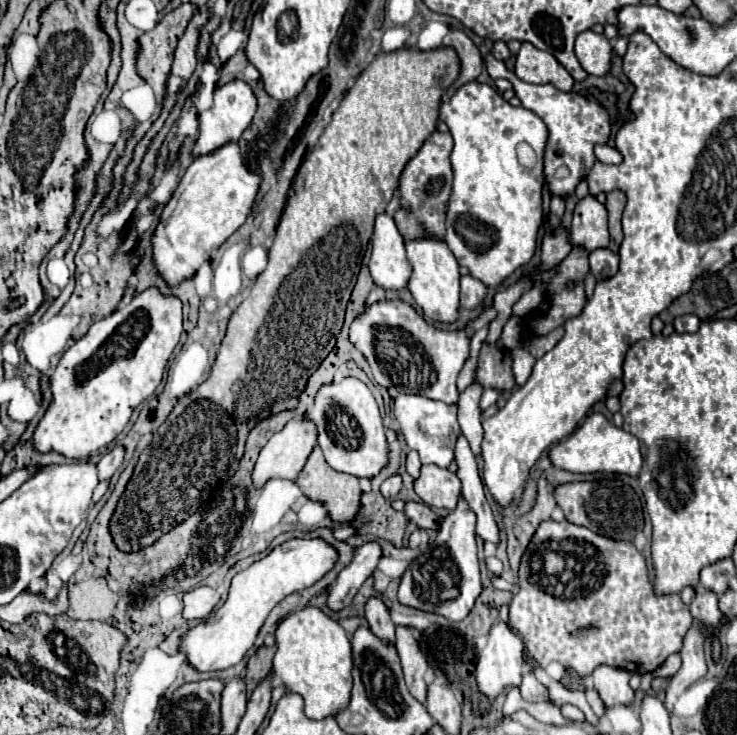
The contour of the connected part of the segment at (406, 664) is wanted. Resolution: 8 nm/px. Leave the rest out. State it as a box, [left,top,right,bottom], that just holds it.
[396,626,428,702]

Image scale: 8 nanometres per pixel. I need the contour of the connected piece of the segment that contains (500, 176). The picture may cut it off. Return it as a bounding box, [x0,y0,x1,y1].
[440,82,548,286]

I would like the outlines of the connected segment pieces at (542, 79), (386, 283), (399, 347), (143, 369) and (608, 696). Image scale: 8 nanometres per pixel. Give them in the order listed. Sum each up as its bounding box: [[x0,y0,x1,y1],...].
[[514,42,574,92],[368,214,412,290],[350,300,496,404],[32,288,182,458],[592,666,634,708]]

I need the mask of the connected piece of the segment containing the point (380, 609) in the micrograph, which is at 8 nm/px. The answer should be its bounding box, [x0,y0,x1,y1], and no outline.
[364,596,394,642]

